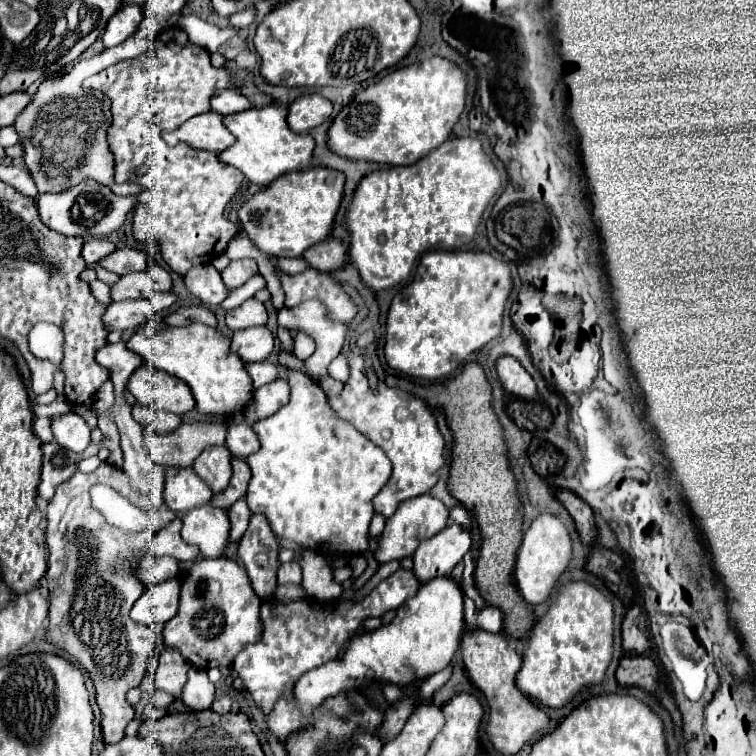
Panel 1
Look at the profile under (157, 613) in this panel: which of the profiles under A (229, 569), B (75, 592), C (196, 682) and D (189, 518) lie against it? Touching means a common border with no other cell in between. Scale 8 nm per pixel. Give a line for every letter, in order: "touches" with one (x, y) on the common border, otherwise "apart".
A: touches (178, 603)
B: touches (131, 609)
C: apart
D: apart

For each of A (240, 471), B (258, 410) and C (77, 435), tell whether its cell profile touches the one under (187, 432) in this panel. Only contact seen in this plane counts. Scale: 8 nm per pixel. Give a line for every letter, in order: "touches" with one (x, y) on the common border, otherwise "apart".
A: apart
B: apart
C: apart

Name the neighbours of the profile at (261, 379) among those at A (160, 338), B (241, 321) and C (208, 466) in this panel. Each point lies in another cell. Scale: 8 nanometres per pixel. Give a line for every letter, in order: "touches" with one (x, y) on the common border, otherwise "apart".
A: touches (248, 375)
B: apart
C: apart

